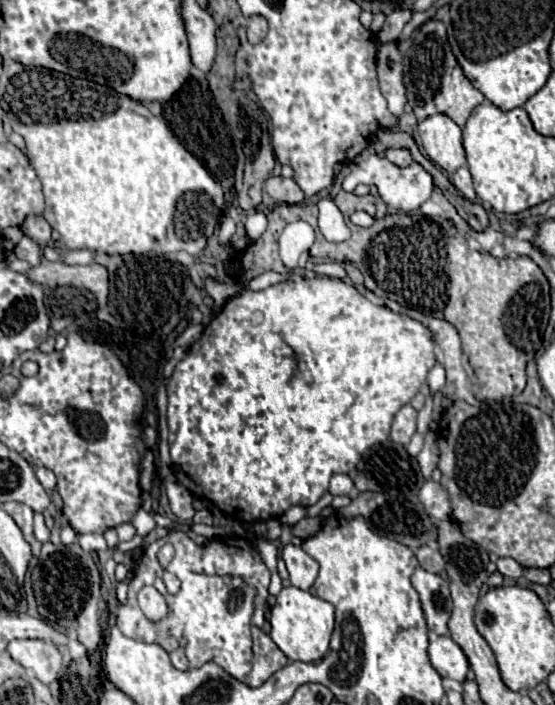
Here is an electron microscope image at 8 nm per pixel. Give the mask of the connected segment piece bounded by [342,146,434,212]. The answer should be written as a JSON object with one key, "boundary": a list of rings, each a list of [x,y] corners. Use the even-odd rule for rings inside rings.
{"boundary":[[[368,146],[352,164],[350,164],[352,172],[344,178],[342,188],[346,192],[354,192],[354,188],[358,184],[368,184],[368,186],[376,186],[382,200],[386,202],[386,206],[400,210],[400,212],[412,212],[418,210],[422,206],[422,202],[426,202],[434,190],[434,182],[432,176],[416,162],[412,162],[408,168],[398,168],[392,162],[388,162],[386,158],[380,158],[372,146]]]}

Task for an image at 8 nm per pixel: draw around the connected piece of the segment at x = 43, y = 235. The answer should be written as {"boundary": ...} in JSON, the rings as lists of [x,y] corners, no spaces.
{"boundary":[[[28,216],[26,222],[22,224],[22,232],[36,240],[40,246],[46,246],[50,244],[50,234],[52,234],[52,228],[50,224],[44,220],[44,216]]]}

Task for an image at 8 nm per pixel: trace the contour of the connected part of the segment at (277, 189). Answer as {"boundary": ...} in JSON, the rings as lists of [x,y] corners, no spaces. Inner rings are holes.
{"boundary":[[[270,176],[264,184],[264,190],[276,204],[302,204],[304,202],[304,192],[298,188],[298,184],[292,178]]]}

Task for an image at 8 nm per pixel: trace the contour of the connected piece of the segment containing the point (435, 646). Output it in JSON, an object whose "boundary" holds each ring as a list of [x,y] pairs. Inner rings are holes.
{"boundary":[[[436,636],[430,640],[428,656],[432,666],[442,674],[442,678],[452,678],[458,682],[466,680],[468,674],[468,660],[462,652],[462,648],[450,640],[450,636]]]}

